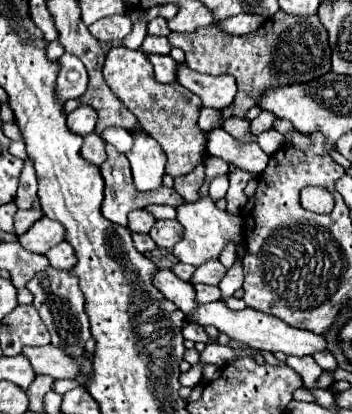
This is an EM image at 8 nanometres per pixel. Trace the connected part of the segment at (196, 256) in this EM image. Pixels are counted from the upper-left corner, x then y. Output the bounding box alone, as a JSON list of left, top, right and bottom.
[174,198,244,266]

